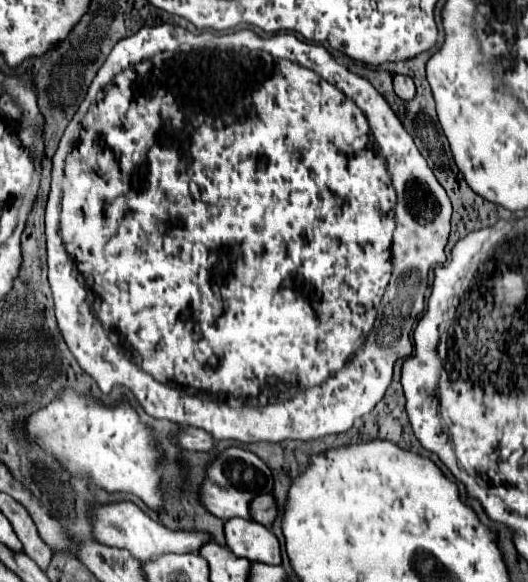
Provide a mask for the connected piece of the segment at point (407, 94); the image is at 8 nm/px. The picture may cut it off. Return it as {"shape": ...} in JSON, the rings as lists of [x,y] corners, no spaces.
{"shape":[[[394,75],[394,91],[400,99],[410,101],[416,95],[416,85],[408,75]]]}

